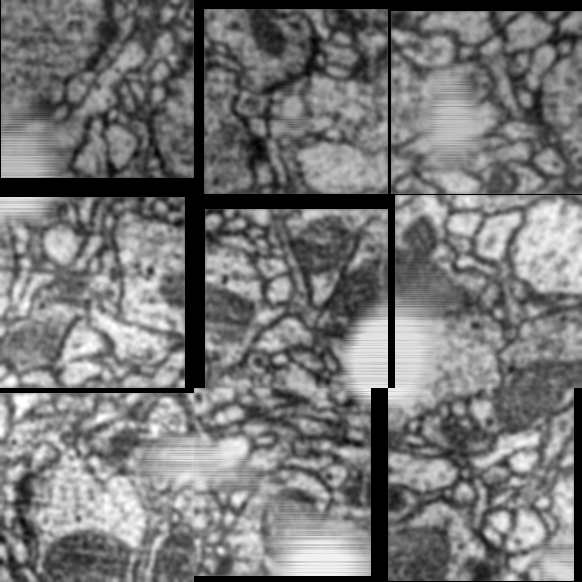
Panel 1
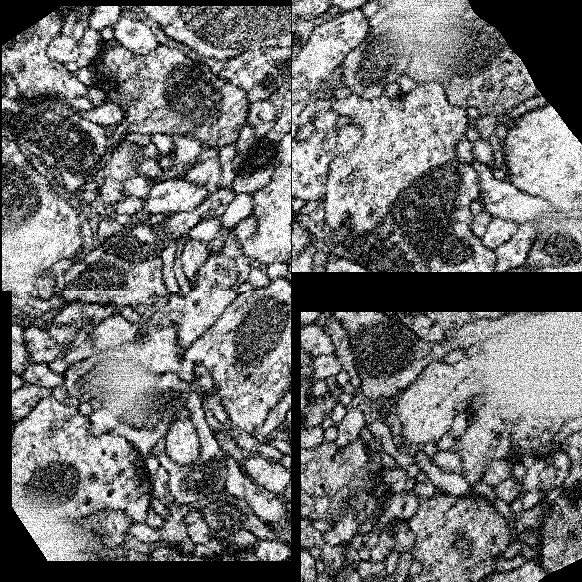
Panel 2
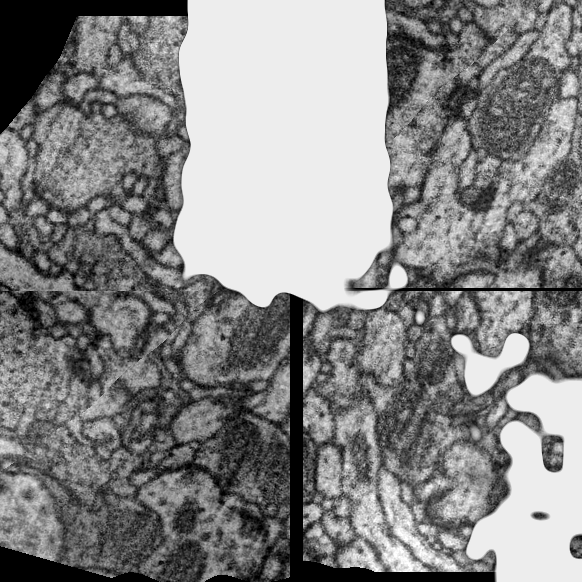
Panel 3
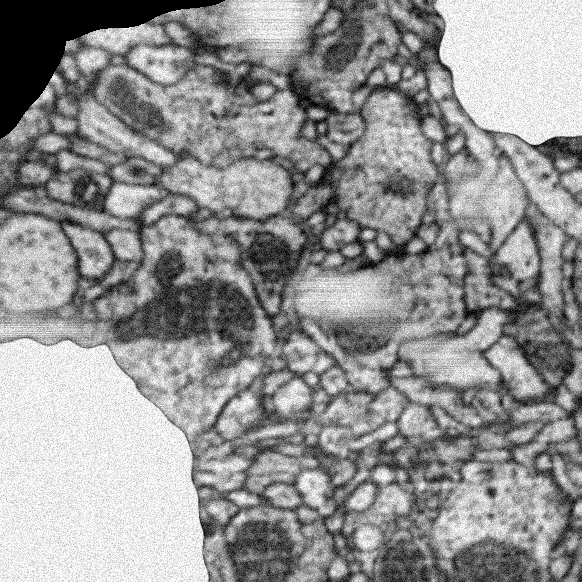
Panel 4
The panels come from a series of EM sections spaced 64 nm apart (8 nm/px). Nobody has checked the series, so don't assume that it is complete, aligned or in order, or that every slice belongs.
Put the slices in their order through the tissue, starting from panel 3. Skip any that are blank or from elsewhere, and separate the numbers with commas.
3, 2, 1, 4

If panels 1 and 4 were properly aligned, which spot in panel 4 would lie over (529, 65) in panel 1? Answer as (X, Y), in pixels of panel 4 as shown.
(68, 77)

